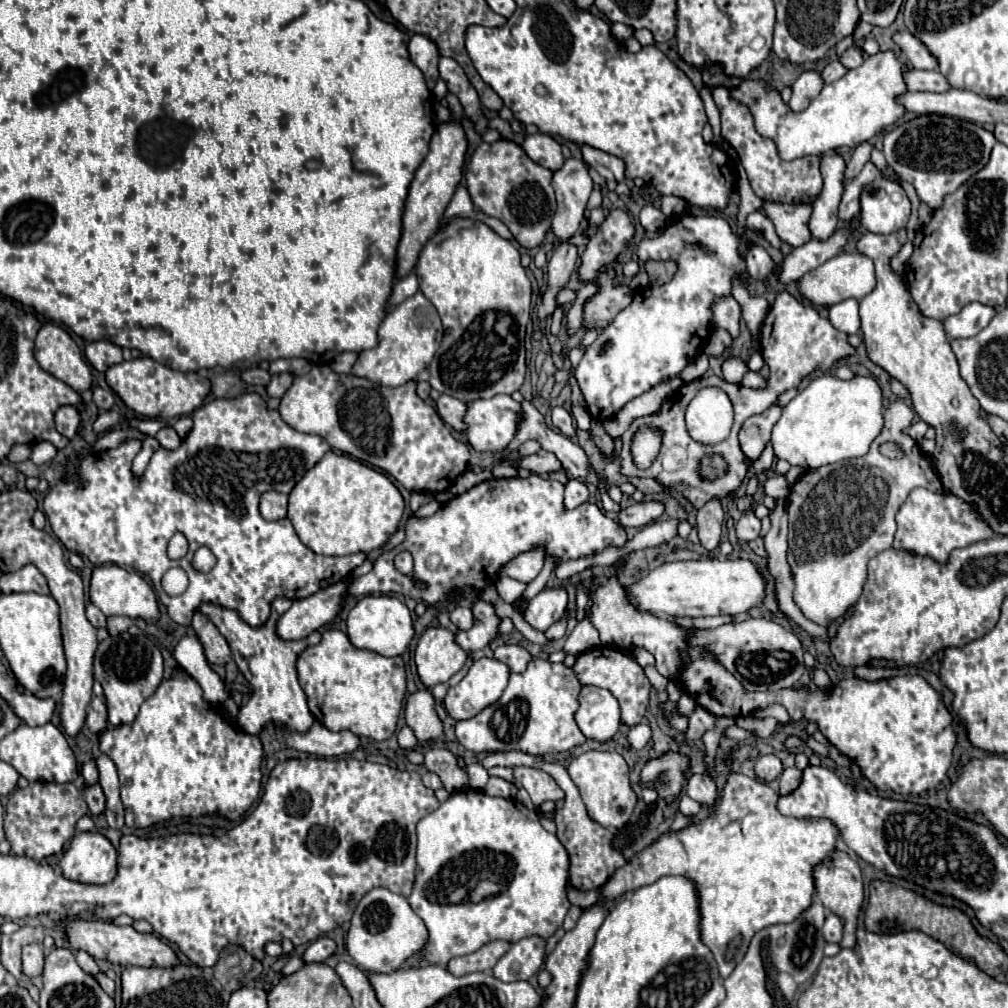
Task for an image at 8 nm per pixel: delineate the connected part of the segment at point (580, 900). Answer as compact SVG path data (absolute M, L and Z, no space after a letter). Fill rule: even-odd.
M569 886L567 896L569 896L569 902L571 902L571 904L581 906L581 908L591 906L595 900L599 900L599 892L597 892L597 890L595 890L595 892L593 892L593 890L591 890L591 892L579 892L579 890L575 890L573 886Z

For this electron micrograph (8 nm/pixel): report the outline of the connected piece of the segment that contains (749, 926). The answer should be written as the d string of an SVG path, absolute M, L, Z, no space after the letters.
M731 772L723 786L721 798L713 812L677 832L665 832L641 852L637 852L623 868L619 868L603 886L601 898L605 902L619 900L625 892L653 884L661 876L685 876L695 884L699 894L699 934L701 942L713 952L719 966L721 978L727 978L733 968L741 962L743 954L755 932L765 926L793 922L797 914L807 910L813 900L813 868L825 860L839 838L837 828L823 818L787 818L777 810L779 794L773 792L765 782L751 780L743 774Z

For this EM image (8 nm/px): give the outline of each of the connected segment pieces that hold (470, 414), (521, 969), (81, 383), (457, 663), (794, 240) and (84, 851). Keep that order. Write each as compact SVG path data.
M497 394L489 400L473 400L467 404L467 412L465 412L465 436L467 442L473 450L477 452L493 452L493 454L501 454L507 444L513 440L513 434L517 432L517 422L519 422L519 412L521 412L521 404L515 402L511 396L507 394Z
M523 938L521 942L511 944L511 948L495 964L493 976L503 982L529 980L533 974L539 972L543 964L543 946L543 938Z
M45 322L35 338L35 360L39 366L63 380L75 392L91 388L91 368L75 340L53 322Z
M427 628L425 634L419 638L419 644L415 648L415 666L417 666L417 674L419 680L427 686L433 688L435 684L445 684L451 680L451 676L455 676L467 662L467 652L461 650L455 642L453 642L453 632L449 632L447 628Z
M763 202L765 216L775 224L781 242L797 248L807 244L813 236L809 230L811 204L783 204L783 202Z
M79 832L59 862L63 876L87 884L107 884L115 878L117 850L101 832Z

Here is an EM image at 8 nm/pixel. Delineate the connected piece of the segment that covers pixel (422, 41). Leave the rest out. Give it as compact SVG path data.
M413 34L409 40L409 58L423 72L428 86L434 86L439 77L439 50L425 34Z

